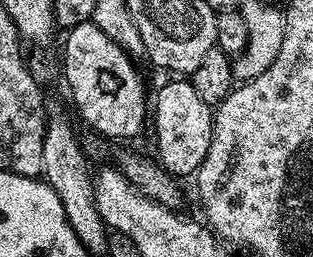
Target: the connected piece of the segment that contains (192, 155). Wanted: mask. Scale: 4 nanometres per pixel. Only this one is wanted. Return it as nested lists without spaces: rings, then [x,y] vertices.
[[[170,79],[170,82],[152,101],[152,125],[154,137],[158,140],[156,160],[167,173],[183,179],[197,174],[198,168],[208,155],[208,143],[212,143],[212,123],[214,115],[208,103],[204,103],[189,80]]]

